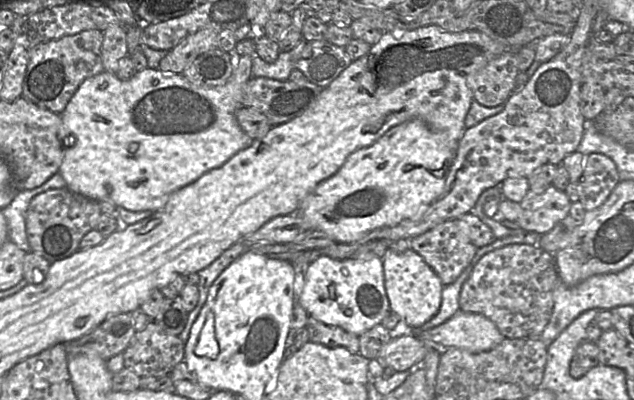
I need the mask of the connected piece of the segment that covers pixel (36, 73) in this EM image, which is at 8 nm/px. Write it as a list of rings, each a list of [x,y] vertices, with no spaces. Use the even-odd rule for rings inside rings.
[[[92,29],[29,48],[22,96],[40,108],[61,114],[82,82],[104,71],[102,43],[103,32]]]

